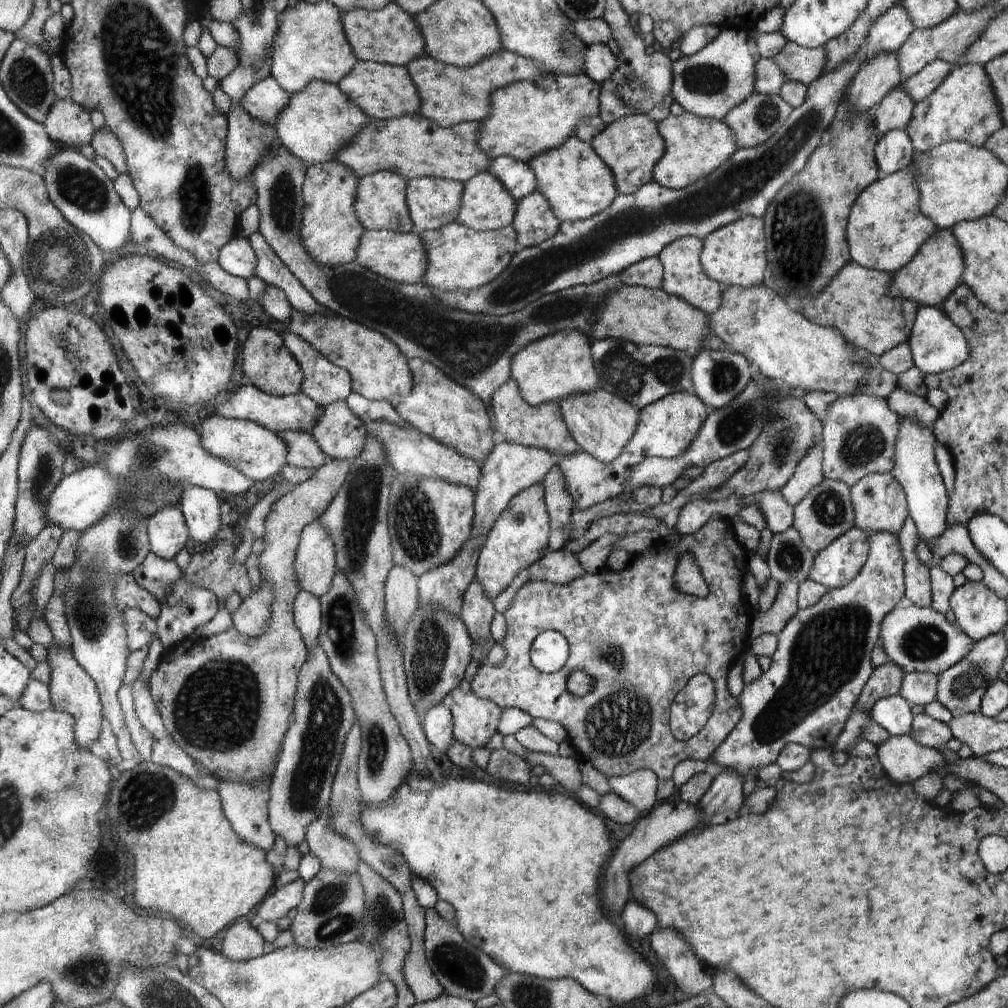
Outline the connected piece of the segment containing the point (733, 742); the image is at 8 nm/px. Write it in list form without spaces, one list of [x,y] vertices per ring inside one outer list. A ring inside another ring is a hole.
[[[869,532],[868,536],[870,537],[870,556],[863,570],[860,571],[860,574],[856,576],[850,584],[844,584],[842,588],[835,588],[834,590],[826,592],[823,598],[820,599],[818,603],[814,604],[814,606],[805,609],[799,608],[796,614],[790,618],[788,624],[784,626],[784,630],[779,634],[777,648],[771,656],[772,662],[770,668],[763,671],[758,680],[744,686],[744,690],[742,690],[742,694],[740,694],[743,718],[735,730],[727,736],[722,746],[720,746],[711,757],[711,759],[714,760],[714,764],[718,764],[722,770],[730,770],[730,768],[732,768],[732,770],[736,770],[741,777],[745,777],[750,771],[759,771],[762,770],[762,768],[766,768],[768,764],[776,764],[779,755],[783,752],[783,748],[786,747],[788,743],[807,743],[811,750],[818,750],[818,748],[834,749],[835,743],[838,742],[838,738],[842,734],[847,720],[851,716],[851,711],[854,710],[855,705],[858,703],[859,696],[862,694],[867,680],[870,679],[871,675],[875,672],[871,655],[874,653],[874,648],[880,639],[880,624],[882,624],[882,620],[886,618],[886,615],[889,615],[906,595],[906,573],[904,572],[906,568],[906,558],[903,556],[898,534],[896,534],[896,532]]]

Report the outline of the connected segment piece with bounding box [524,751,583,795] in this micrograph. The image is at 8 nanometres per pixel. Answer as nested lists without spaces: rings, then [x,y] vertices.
[[[528,751],[524,756],[525,761],[530,767],[535,765],[544,766],[546,773],[560,784],[562,788],[571,791],[572,795],[576,794],[576,790],[583,785],[582,774],[579,769],[580,759],[572,758],[572,756],[562,757],[548,753],[537,753]]]

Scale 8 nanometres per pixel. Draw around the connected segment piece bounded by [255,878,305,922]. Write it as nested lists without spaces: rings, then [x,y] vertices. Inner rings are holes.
[[[302,878],[294,880],[284,886],[278,886],[272,896],[268,896],[256,912],[255,921],[277,922],[296,908],[303,897],[305,882]]]

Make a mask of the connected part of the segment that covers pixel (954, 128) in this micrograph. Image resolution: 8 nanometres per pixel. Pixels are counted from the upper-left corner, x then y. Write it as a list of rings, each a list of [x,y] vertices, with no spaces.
[[[964,63],[954,66],[929,97],[915,103],[914,118],[905,131],[916,154],[920,154],[948,141],[964,141],[984,147],[984,143],[1003,125],[1003,115],[987,69],[980,64]]]

